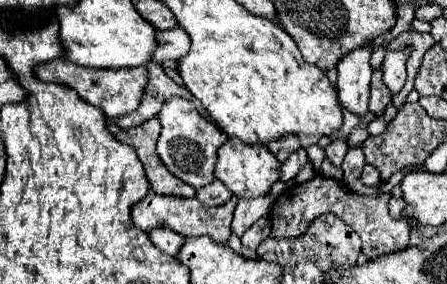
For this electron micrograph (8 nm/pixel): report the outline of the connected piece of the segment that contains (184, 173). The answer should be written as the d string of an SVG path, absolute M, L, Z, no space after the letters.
M172 97L170 101L166 101L158 119L162 123L162 133L158 139L158 155L162 163L168 167L168 171L172 171L178 179L192 185L194 189L212 183L218 149L224 145L228 135L222 133L210 121L206 121L192 101L182 97Z

